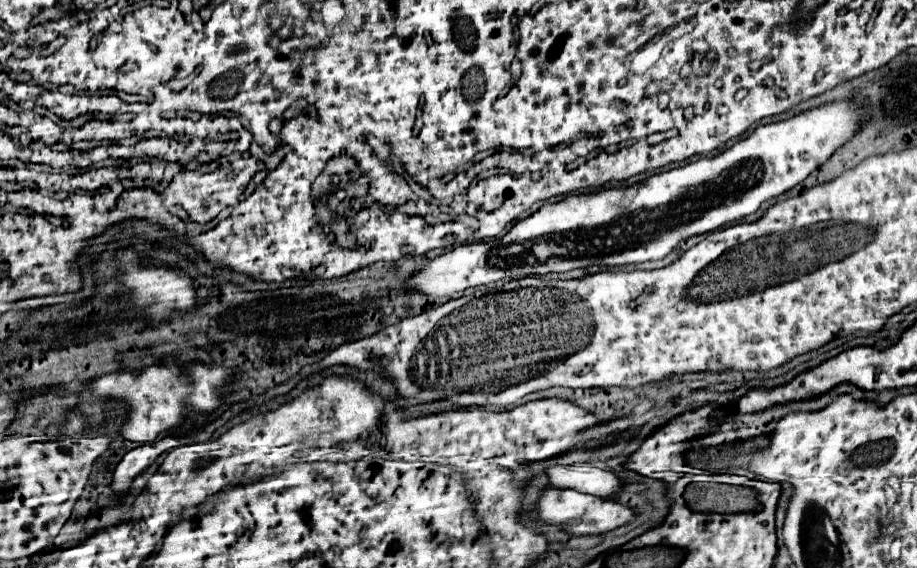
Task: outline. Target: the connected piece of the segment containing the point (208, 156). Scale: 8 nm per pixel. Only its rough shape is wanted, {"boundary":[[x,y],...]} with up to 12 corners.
{"boundary":[[209,141],[205,144],[202,164],[210,163],[223,155],[226,143]]}

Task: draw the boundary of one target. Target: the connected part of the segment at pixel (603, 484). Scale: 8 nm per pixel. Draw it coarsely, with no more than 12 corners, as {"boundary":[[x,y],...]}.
{"boundary":[[587,464],[549,466],[551,486],[611,498],[613,472]]}

